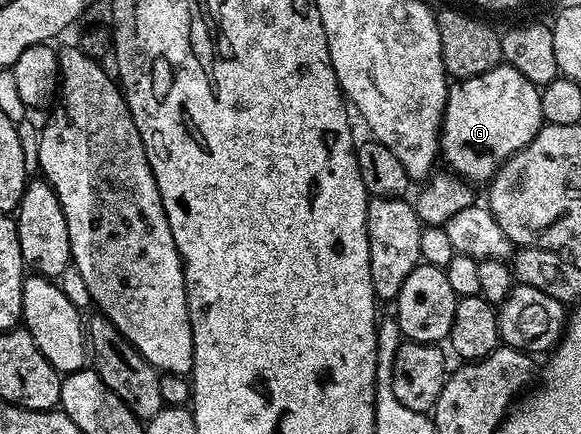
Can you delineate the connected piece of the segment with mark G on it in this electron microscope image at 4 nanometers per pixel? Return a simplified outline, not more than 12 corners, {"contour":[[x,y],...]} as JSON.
{"contour":[[497,65],[451,84],[441,160],[489,182],[542,128],[539,86]]}

